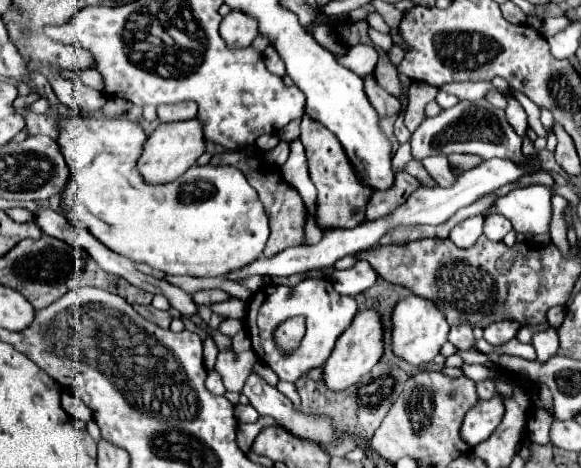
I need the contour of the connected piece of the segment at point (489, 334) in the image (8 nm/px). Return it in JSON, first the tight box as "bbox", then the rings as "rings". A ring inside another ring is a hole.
{"bbox":[483,322,519,346],"rings":[[[493,322],[491,326],[485,328],[483,338],[491,344],[491,346],[503,346],[507,344],[511,338],[515,338],[519,330],[517,322]]]}

